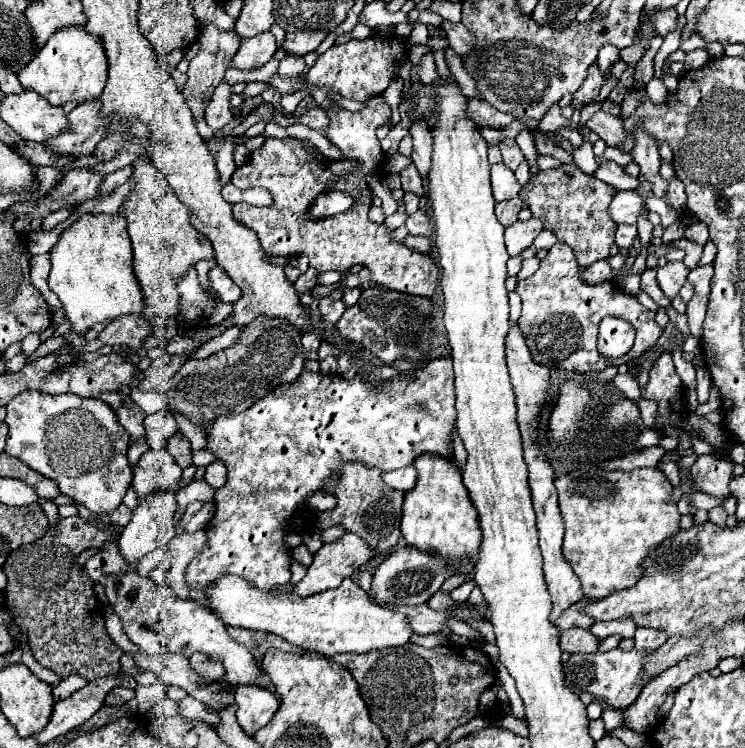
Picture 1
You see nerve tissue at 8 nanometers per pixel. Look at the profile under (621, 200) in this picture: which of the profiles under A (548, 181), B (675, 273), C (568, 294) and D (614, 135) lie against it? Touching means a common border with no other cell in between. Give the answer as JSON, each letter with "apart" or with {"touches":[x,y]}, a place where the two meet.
{"A":{"touches":[608,210]},"B":"apart","C":"apart","D":"apart"}

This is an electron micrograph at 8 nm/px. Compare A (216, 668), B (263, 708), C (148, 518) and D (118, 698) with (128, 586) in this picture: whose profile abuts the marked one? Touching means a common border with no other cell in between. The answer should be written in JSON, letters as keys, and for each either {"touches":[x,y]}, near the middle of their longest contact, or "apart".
{"A":{"touches":[211,657]},"B":{"touches":[245,684]},"C":{"touches":[122,556]},"D":"apart"}

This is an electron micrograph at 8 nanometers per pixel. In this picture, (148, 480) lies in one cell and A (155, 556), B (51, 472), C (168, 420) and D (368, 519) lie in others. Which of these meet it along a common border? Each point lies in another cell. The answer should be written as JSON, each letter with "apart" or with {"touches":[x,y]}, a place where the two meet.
{"A":"apart","B":{"touches":[132,477]},"C":{"touches":[157,449]},"D":"apart"}

